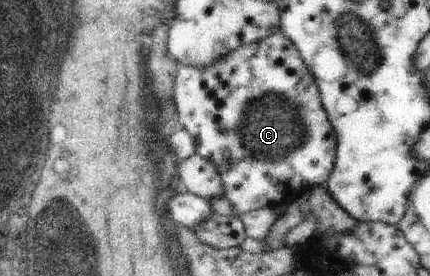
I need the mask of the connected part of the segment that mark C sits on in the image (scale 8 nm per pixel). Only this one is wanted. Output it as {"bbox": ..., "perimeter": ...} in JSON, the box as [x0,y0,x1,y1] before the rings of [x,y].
{"bbox":[173,32,337,217],"perimeter":[[[278,32],[259,42],[252,42],[248,46],[240,46],[226,60],[224,58],[226,56],[220,58],[222,62],[218,60],[218,62],[214,62],[214,64],[210,64],[206,68],[180,65],[174,80],[173,102],[177,111],[178,125],[192,136],[196,146],[196,153],[200,154],[200,157],[204,158],[204,160],[212,160],[216,164],[216,168],[218,168],[218,172],[222,176],[224,196],[234,207],[234,212],[237,213],[236,217],[239,214],[256,212],[266,206],[278,206],[282,202],[290,204],[306,190],[311,190],[326,183],[335,165],[337,136],[320,100],[318,85],[314,82],[312,73],[306,68],[305,62],[302,60],[299,50],[294,46],[294,43],[288,40],[284,33]]]}

